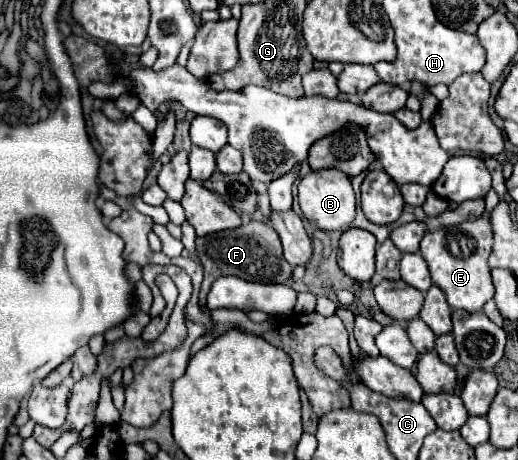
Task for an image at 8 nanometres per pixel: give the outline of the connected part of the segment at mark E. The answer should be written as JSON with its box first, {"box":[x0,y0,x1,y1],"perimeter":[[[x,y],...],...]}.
{"box":[420,212,494,312],"perimeter":[[[488,212],[474,222],[430,230],[420,242],[420,254],[428,262],[432,282],[446,294],[452,308],[464,308],[468,312],[480,312],[482,306],[494,298],[494,284],[488,266],[490,250],[492,228],[488,222]]]}

